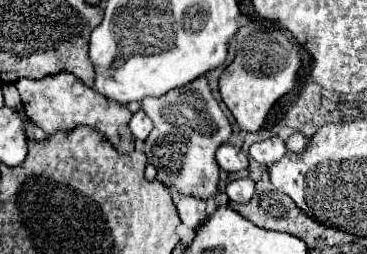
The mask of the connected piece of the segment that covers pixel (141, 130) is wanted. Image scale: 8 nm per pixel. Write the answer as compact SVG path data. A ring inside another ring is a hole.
M138 110L136 114L132 114L132 120L130 120L130 132L134 134L136 140L144 142L144 140L148 138L150 130L152 130L152 120L150 120L142 110Z

